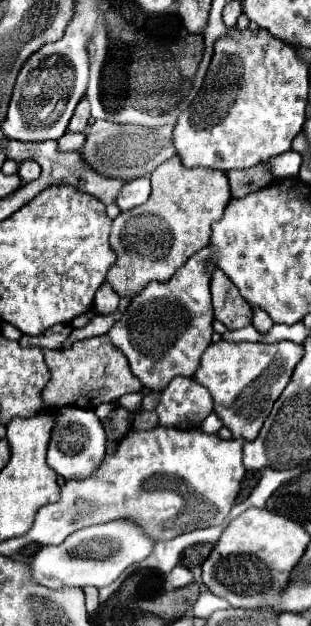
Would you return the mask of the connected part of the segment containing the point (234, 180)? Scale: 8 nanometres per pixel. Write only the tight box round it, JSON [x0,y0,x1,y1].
[227,162,275,198]

